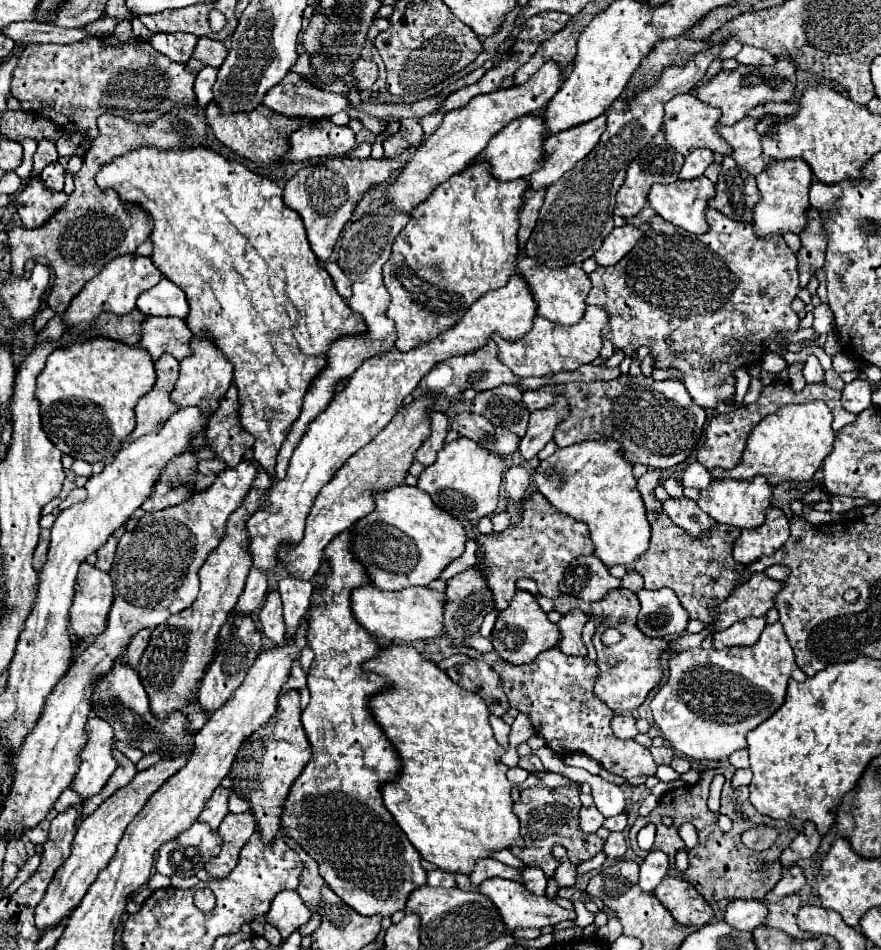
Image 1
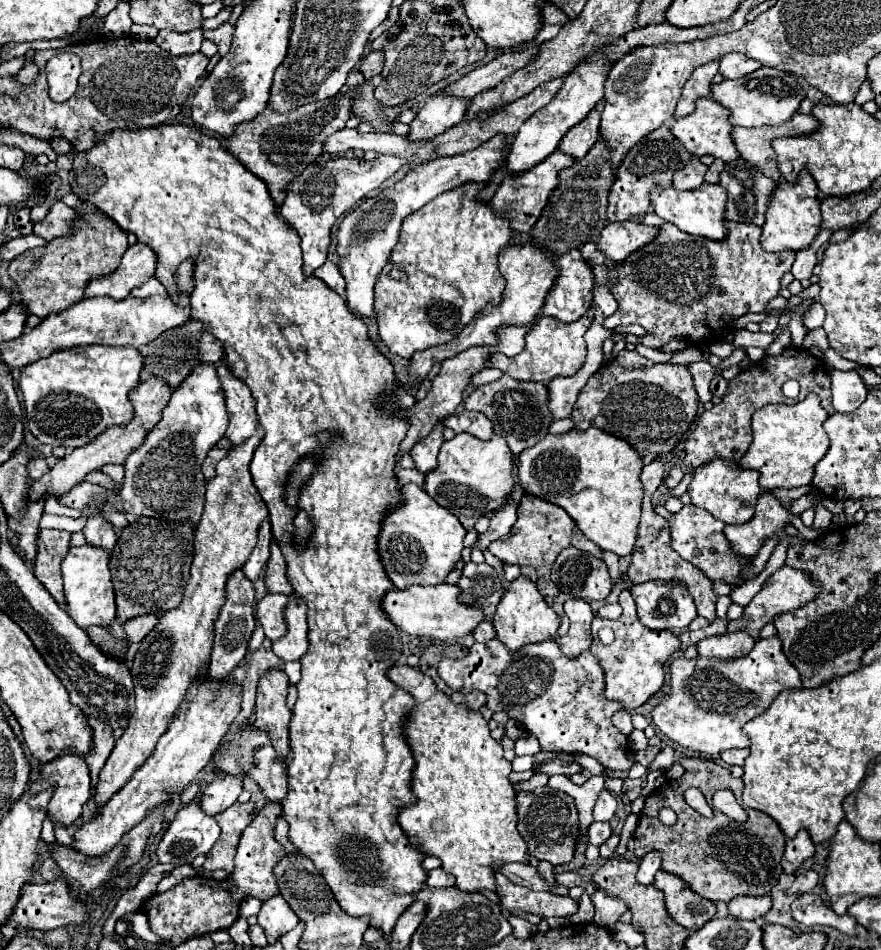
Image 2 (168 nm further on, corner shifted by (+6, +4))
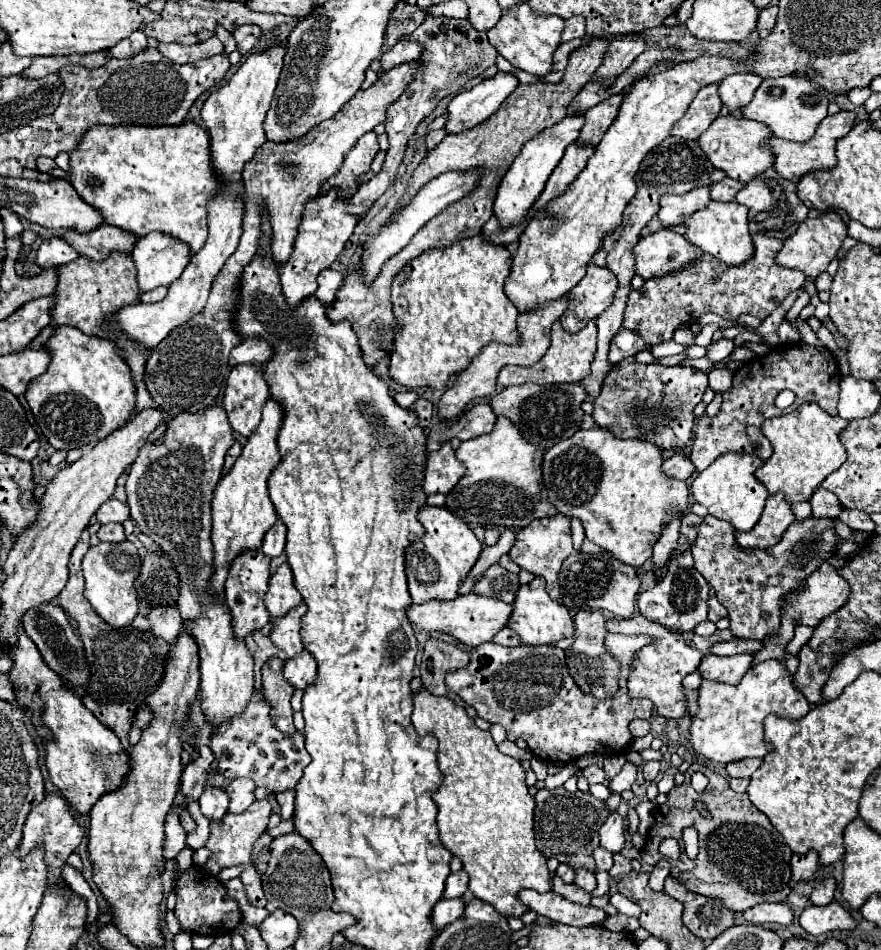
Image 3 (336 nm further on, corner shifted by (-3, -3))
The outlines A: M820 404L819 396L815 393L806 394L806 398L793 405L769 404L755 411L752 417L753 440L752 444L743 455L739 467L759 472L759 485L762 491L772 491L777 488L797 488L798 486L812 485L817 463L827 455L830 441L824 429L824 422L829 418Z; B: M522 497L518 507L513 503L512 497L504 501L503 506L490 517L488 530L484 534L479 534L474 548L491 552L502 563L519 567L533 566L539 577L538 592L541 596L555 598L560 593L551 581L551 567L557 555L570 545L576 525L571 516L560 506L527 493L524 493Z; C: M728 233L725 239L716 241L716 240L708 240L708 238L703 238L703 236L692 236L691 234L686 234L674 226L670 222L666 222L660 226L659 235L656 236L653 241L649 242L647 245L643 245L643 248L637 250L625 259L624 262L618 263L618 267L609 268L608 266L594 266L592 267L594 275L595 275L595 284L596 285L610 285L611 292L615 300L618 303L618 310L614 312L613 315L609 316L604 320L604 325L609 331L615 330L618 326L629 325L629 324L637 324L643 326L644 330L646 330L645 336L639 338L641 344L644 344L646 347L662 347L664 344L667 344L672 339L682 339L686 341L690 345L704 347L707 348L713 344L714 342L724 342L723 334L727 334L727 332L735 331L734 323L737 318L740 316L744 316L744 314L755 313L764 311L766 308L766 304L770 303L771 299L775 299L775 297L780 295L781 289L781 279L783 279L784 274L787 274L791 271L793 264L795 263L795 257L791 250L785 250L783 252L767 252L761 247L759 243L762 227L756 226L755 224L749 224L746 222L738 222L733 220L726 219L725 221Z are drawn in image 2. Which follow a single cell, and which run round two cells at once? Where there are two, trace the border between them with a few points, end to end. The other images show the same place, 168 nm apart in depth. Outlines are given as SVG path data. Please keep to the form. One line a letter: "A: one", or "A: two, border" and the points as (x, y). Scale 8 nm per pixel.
A: one
B: two, border (518, 507), (516, 520), (508, 534), (502, 538), (495, 539), (487, 547), (488, 550)
C: one

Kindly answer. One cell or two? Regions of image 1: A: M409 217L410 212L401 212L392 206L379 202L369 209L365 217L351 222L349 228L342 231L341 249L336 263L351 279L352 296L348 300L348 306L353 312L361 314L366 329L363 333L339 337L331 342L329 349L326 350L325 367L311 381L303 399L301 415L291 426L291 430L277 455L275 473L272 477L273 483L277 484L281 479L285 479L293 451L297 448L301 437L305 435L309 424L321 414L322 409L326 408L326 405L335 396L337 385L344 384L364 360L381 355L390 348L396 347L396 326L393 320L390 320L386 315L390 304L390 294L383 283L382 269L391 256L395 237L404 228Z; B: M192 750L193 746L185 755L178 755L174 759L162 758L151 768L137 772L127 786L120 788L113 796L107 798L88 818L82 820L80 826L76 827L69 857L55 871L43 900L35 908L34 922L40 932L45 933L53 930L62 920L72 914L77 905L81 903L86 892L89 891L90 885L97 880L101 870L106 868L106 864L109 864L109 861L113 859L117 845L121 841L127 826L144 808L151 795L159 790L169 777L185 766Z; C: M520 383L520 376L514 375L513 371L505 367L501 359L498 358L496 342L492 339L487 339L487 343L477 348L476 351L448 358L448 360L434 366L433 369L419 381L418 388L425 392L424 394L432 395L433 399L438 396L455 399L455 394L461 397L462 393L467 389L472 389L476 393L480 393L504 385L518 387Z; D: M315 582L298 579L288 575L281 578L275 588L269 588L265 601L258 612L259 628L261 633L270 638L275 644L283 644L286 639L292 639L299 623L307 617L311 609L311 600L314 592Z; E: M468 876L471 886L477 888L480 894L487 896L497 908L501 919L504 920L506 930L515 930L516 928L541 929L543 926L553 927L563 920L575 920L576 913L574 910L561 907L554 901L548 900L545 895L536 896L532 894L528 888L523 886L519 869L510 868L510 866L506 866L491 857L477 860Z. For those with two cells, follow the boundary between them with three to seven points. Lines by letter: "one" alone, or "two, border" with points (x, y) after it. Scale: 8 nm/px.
A: one
B: one
C: one
D: two, border (276, 586), (281, 600), (286, 638)
E: two, border (521, 883), (514, 879), (494, 876), (486, 878), (477, 888)

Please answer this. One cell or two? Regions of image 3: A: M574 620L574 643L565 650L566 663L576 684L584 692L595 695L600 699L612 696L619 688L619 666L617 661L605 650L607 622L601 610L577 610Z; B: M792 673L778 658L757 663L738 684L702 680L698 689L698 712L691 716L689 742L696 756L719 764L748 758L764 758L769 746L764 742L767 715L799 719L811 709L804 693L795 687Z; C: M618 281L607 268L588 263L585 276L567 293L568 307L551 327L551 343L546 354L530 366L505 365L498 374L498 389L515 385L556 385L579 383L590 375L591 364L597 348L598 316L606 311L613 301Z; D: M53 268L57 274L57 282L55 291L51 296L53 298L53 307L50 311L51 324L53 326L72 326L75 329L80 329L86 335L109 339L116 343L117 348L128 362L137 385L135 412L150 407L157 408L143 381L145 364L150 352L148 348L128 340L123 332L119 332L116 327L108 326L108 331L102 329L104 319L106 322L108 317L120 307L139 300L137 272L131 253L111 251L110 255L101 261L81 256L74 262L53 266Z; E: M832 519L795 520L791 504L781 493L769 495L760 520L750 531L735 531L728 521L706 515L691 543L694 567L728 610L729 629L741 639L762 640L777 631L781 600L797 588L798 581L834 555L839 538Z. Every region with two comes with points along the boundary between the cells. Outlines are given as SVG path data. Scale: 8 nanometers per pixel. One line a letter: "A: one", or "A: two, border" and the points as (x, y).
A: one
B: one
C: two, border (559, 320), (570, 332), (580, 330), (591, 319), (595, 320)
D: one
E: two, border (794, 519), (785, 529), (779, 541), (766, 549), (745, 549), (733, 537), (735, 531)

